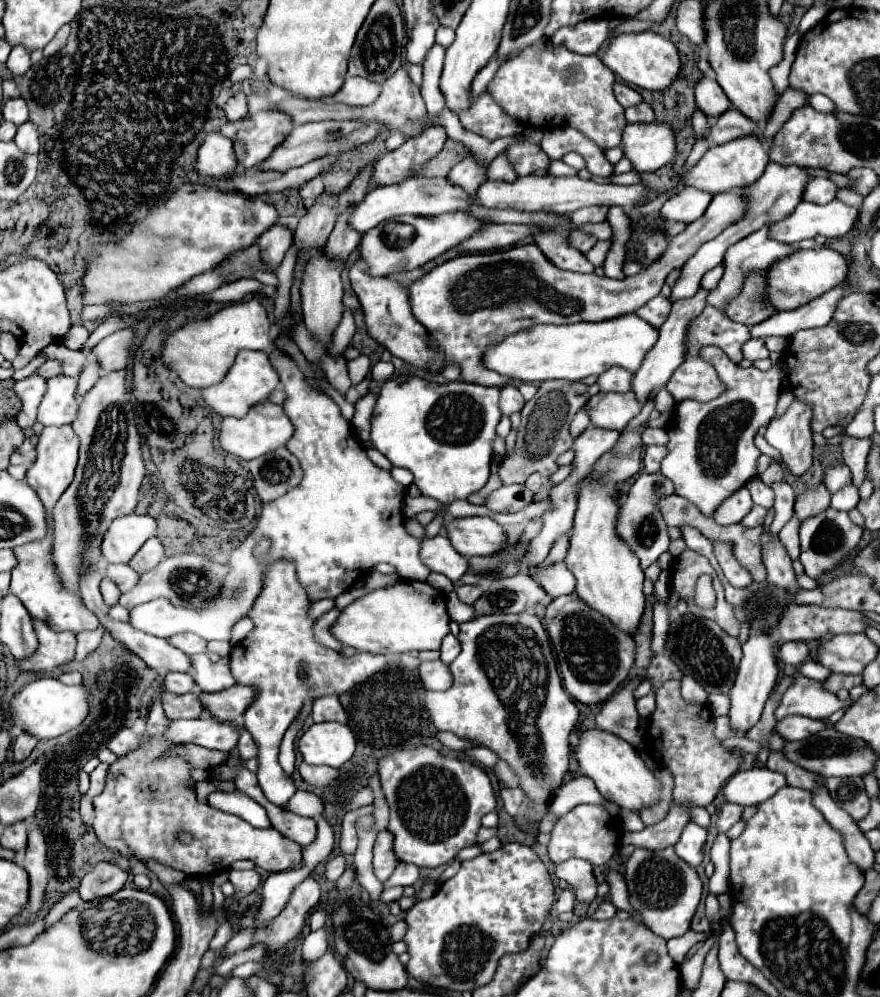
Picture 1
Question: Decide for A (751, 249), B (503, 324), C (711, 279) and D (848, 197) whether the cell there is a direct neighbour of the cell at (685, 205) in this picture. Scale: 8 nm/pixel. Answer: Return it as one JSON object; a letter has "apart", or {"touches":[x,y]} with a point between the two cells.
{"A":"apart","B":{"touches":[703,213]},"C":"apart","D":"apart"}

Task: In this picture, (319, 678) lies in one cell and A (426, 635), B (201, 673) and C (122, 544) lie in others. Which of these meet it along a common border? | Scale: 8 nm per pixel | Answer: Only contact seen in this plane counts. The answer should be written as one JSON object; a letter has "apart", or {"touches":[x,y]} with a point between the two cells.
{"A":{"touches":[374,654]},"B":{"touches":[231,670]},"C":"apart"}

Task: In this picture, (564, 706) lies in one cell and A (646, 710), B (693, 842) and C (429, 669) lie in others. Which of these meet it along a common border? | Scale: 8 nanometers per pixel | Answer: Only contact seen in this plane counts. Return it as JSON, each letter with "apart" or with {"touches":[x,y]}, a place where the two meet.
{"A":"apart","B":"apart","C":{"touches":[451,683]}}

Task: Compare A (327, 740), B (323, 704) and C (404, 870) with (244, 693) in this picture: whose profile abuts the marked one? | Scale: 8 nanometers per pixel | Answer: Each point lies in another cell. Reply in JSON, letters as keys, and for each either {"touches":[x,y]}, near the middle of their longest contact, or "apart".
{"A":"apart","B":"apart","C":"apart"}

